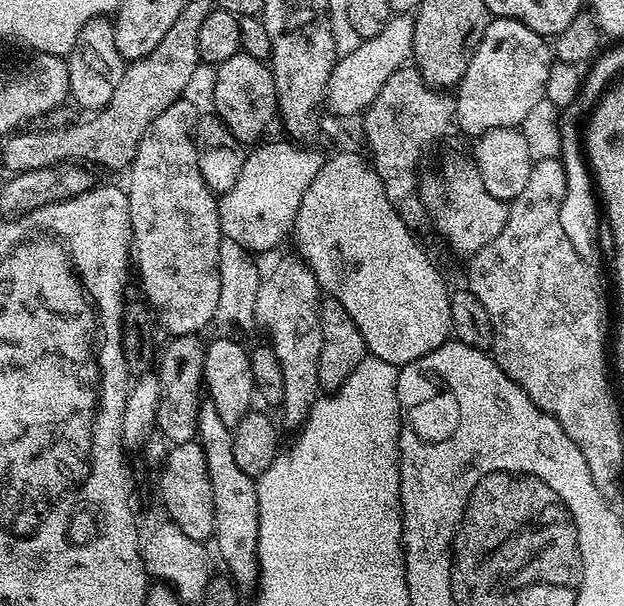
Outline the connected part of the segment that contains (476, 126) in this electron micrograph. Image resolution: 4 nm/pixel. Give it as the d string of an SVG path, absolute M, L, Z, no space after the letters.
M491 18L453 96L458 131L463 131L470 138L477 138L494 128L519 128L523 119L528 117L529 110L546 97L552 63L553 48L544 37L538 36L536 32L529 30L529 26L513 18Z

